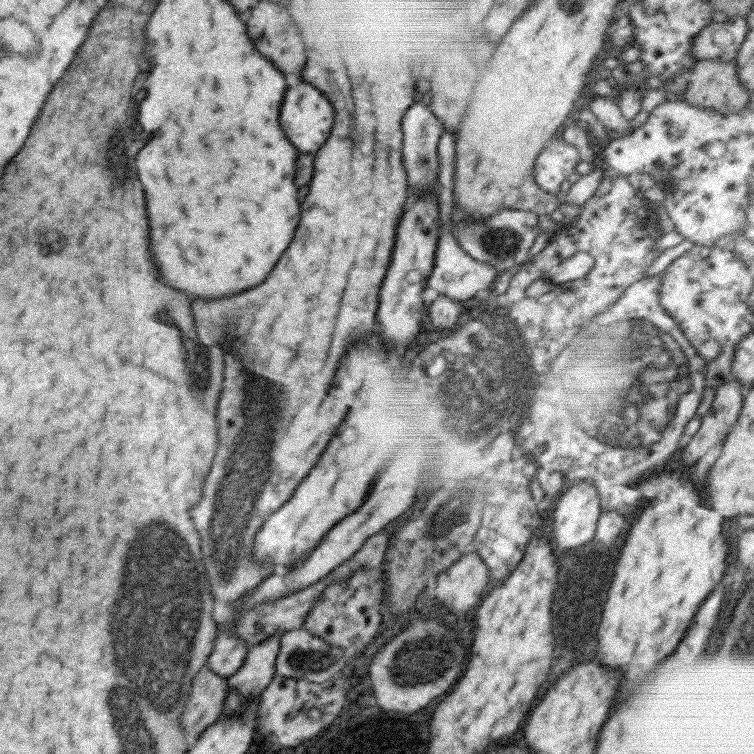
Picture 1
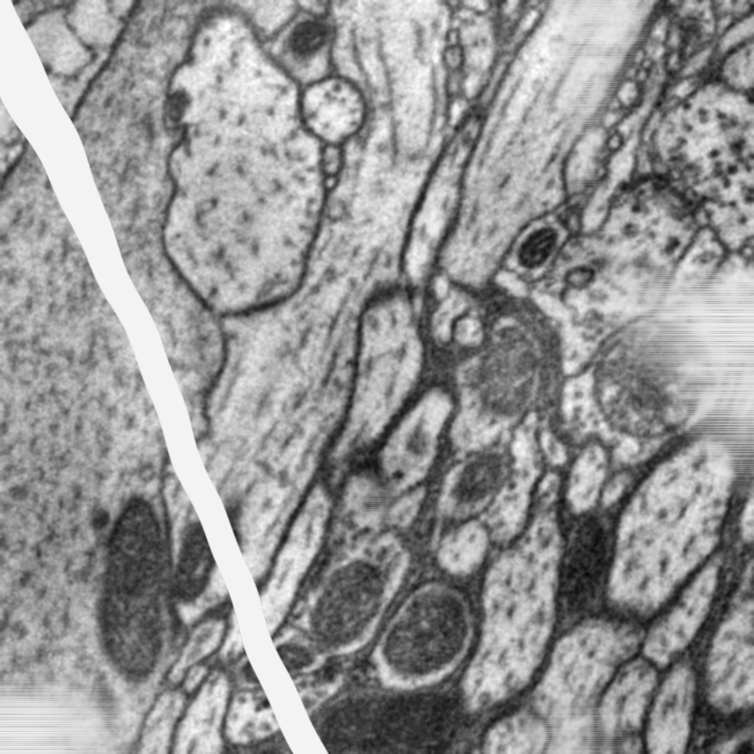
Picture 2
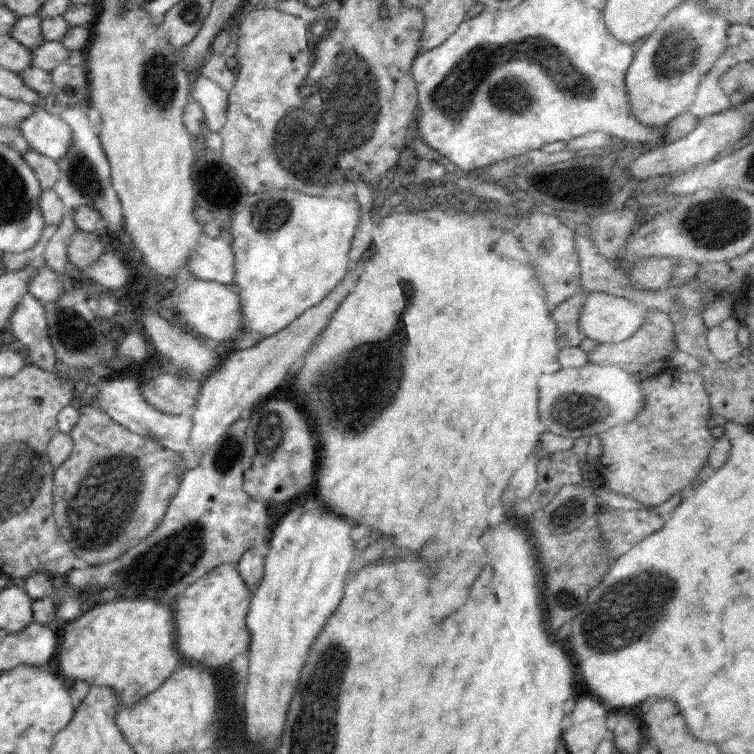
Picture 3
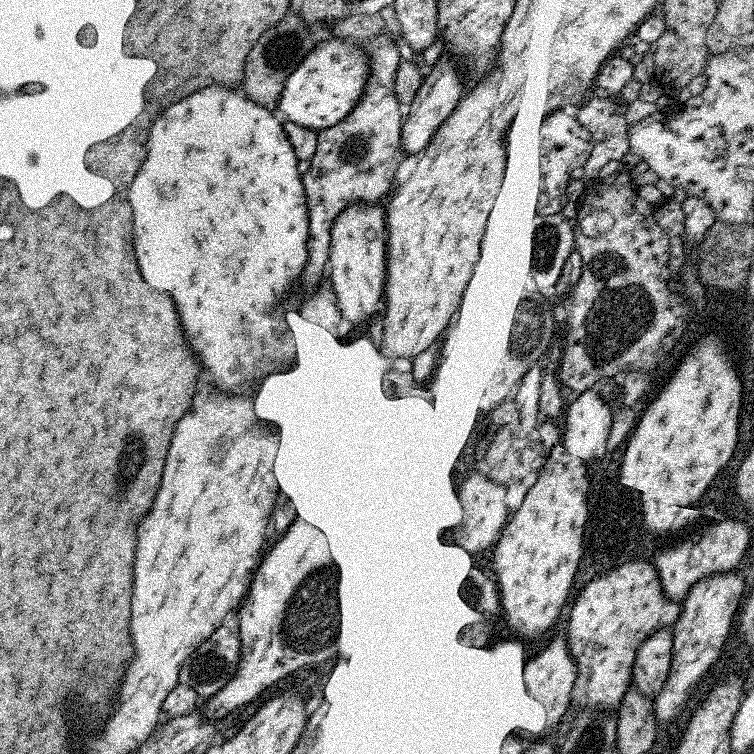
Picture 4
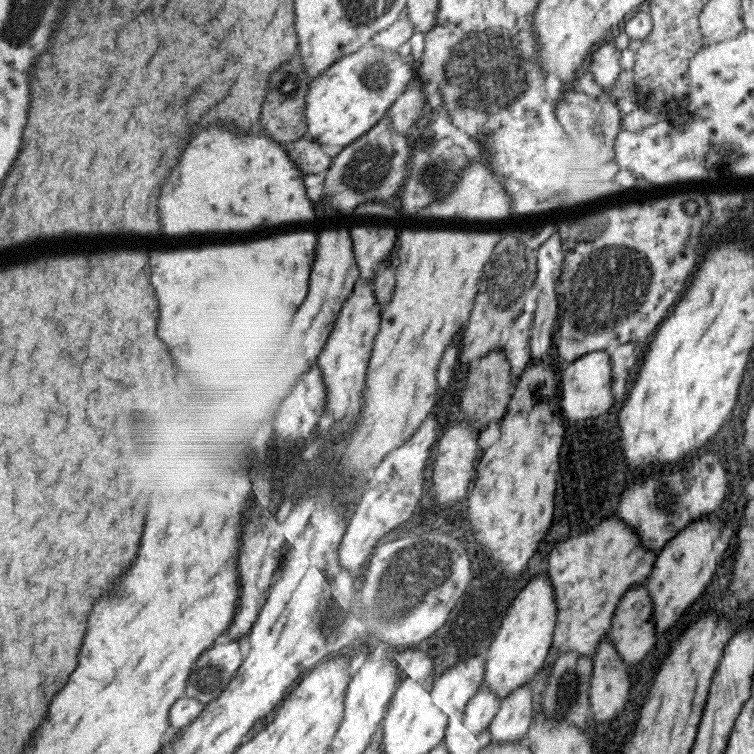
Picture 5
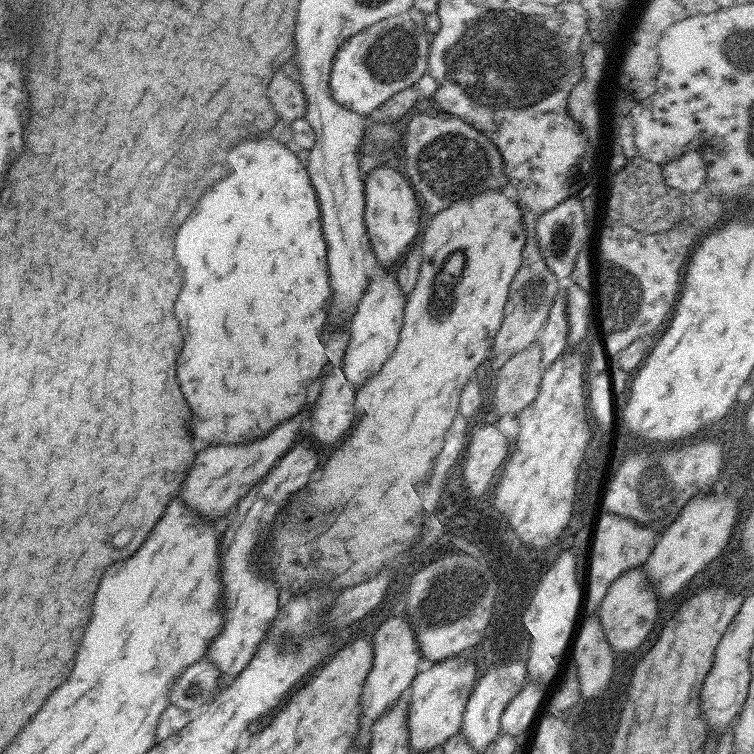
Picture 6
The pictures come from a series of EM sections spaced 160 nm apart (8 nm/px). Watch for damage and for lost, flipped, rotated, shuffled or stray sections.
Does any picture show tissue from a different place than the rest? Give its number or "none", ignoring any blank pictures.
3

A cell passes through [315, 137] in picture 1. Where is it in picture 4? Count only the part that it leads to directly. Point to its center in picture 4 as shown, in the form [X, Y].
[320, 93]

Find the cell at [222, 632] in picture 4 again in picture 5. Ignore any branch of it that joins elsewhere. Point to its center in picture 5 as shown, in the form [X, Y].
[209, 677]

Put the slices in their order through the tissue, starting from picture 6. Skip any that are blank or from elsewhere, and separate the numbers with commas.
6, 5, 4, 2, 1

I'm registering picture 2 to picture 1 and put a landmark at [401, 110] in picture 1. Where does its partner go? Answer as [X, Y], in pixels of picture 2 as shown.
[428, 107]

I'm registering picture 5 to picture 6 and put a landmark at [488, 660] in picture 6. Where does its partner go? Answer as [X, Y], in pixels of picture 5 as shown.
[455, 631]

